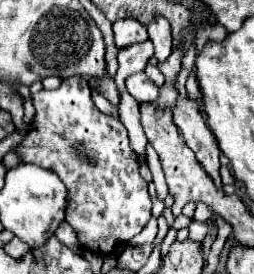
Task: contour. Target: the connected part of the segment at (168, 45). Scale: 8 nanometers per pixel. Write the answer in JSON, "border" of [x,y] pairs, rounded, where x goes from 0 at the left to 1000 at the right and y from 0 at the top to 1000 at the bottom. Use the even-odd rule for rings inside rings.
{"border":[[[610,58],[594,95],[579,95],[587,146],[610,168],[610,212],[626,226],[650,226],[665,197],[681,190],[681,139],[673,139],[673,95],[642,58]]]}

